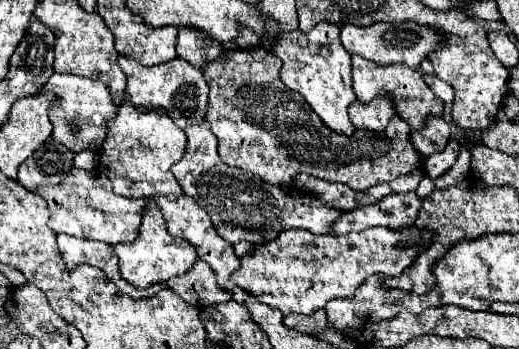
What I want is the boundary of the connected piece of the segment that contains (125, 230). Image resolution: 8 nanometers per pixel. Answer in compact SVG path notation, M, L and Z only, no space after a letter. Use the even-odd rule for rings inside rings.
M73 168L67 178L57 186L43 186L35 188L35 194L47 200L49 204L49 228L57 234L69 234L83 240L99 240L105 244L119 244L119 242L133 242L139 232L141 224L141 210L147 206L149 200L135 200L117 196L113 192L111 180L99 172L85 172L79 168Z

